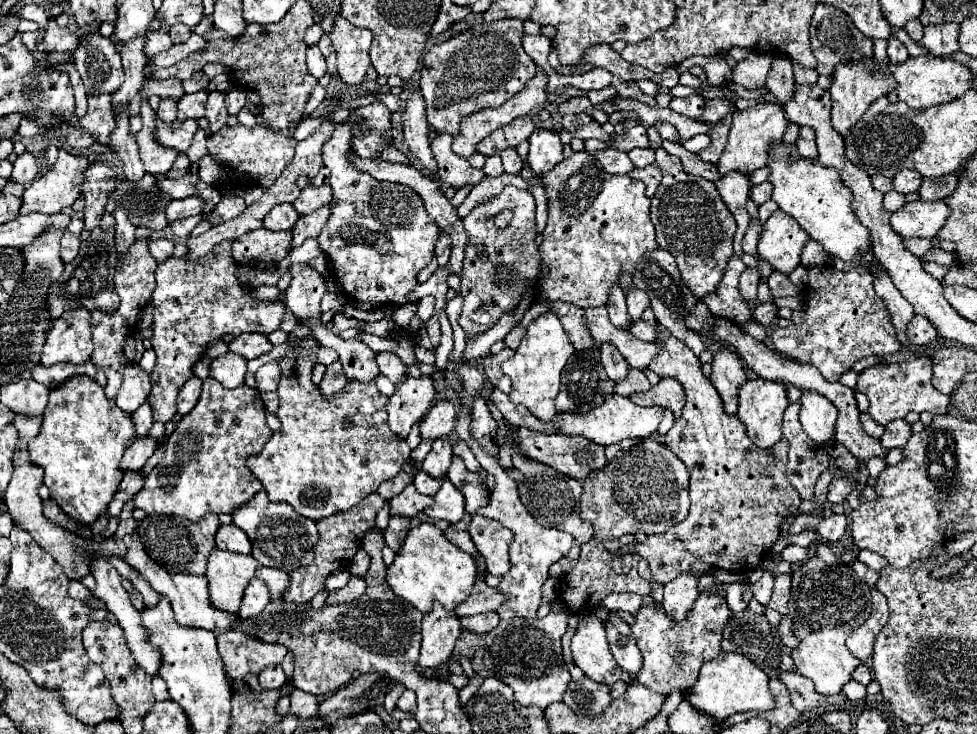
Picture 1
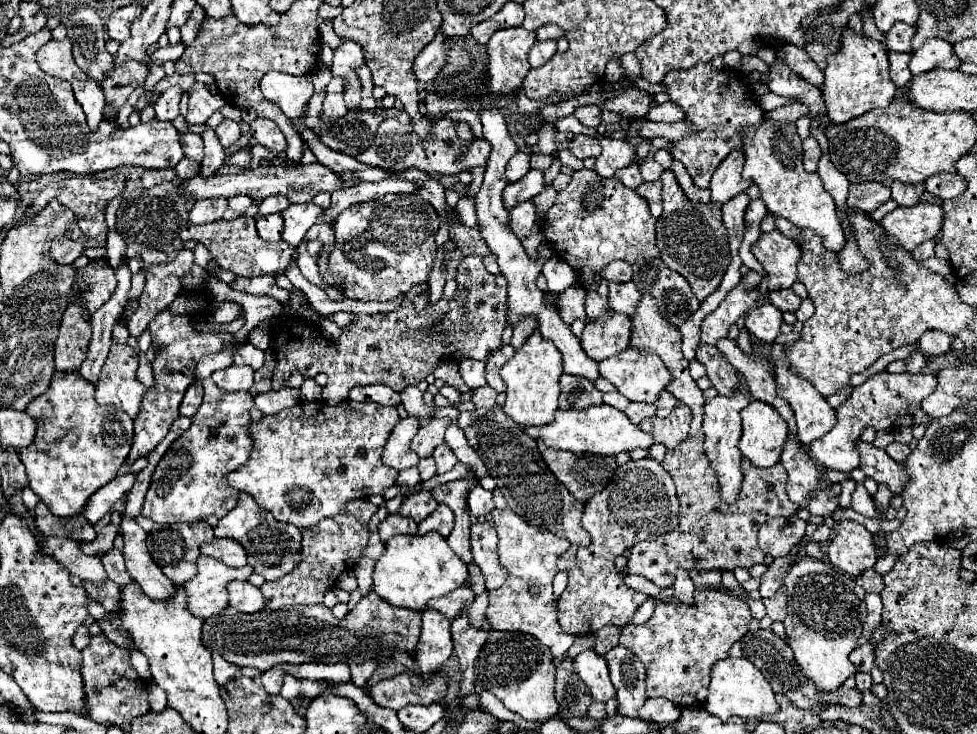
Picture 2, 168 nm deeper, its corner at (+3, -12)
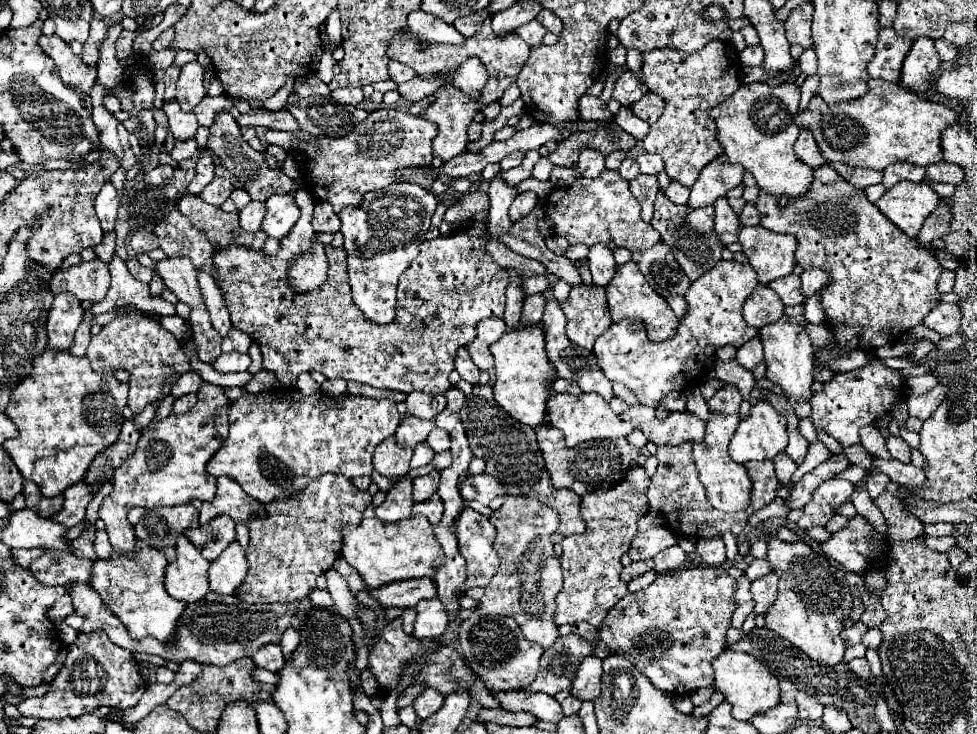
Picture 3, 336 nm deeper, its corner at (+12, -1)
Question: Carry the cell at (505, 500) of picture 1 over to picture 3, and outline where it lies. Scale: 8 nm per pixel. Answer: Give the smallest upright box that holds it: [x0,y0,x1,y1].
[476,497,562,649]

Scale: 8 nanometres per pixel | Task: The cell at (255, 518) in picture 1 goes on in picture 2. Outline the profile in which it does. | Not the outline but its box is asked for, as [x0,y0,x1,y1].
[215,494,301,580]

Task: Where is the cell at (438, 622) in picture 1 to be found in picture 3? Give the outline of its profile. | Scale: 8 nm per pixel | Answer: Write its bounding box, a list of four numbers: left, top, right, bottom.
[414,599,448,639]

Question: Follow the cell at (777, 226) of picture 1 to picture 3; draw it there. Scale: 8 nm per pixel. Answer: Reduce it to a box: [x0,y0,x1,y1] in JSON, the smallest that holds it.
[740,225,796,285]

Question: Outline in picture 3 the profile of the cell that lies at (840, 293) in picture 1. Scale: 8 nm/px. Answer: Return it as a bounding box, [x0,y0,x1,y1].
[756,165,942,367]

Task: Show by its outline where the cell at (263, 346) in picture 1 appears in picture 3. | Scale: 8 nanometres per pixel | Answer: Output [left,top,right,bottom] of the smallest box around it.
[222,327,252,353]

